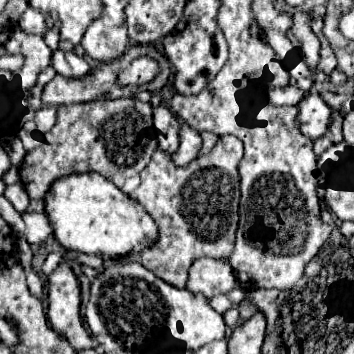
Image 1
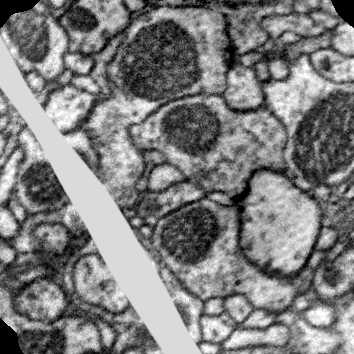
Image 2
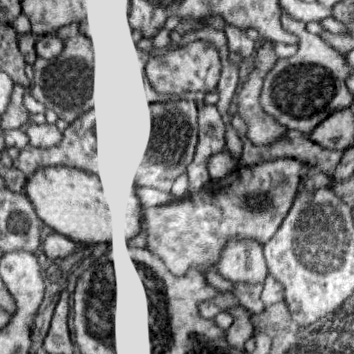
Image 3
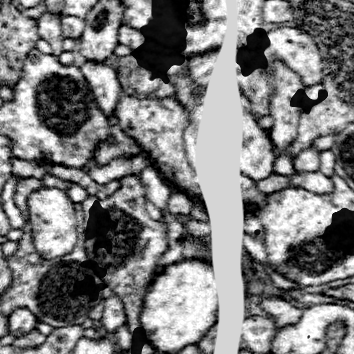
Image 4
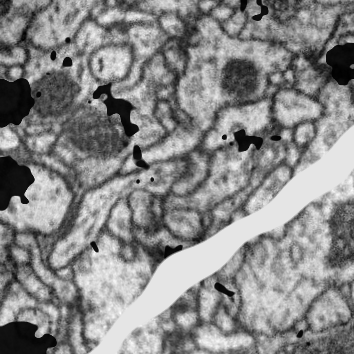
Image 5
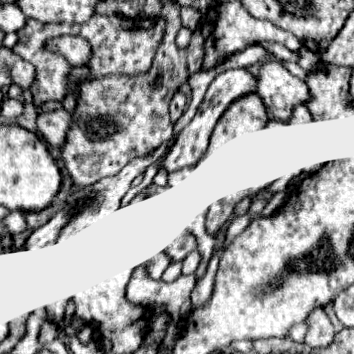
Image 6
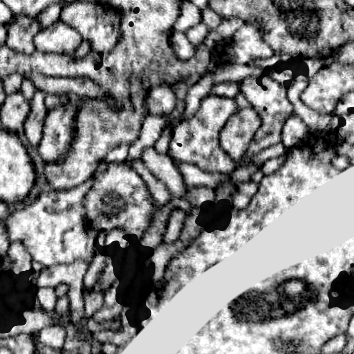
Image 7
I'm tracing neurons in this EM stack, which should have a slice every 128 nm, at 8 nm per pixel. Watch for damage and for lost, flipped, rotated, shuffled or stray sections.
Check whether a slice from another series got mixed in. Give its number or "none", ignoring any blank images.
none

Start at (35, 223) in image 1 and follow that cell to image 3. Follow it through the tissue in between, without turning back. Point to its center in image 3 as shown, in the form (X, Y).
(56, 246)

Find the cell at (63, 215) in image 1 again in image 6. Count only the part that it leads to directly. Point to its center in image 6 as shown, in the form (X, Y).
(12, 166)

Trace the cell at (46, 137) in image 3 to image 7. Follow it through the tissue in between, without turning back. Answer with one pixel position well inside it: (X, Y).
(58, 128)

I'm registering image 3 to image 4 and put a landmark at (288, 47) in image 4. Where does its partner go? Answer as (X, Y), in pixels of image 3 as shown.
(338, 292)

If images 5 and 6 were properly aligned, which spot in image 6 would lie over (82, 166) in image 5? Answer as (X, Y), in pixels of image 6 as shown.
(89, 159)

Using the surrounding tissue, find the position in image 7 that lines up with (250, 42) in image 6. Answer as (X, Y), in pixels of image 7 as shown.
(252, 66)

